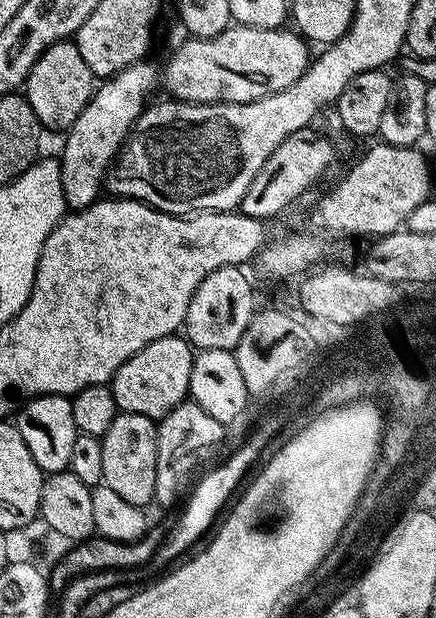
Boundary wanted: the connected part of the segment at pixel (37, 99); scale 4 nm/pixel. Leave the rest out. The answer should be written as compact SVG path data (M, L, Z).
M64 41L55 43L49 49L45 49L45 53L41 53L41 57L27 74L25 94L29 105L33 105L33 113L37 113L44 128L70 129L90 101L96 86L96 76L91 74L89 65L85 65L81 49L77 49L73 41Z

